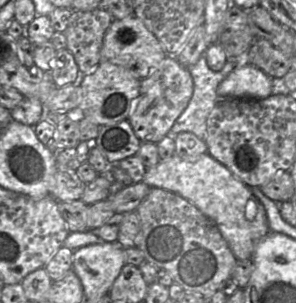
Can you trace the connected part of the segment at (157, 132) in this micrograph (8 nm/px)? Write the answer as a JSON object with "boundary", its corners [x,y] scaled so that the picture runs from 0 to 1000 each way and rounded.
{"boundary":[[[564,182],[500,254],[476,264],[473,317],[429,393],[476,469],[530,475],[574,442],[581,416],[649,320],[652,287],[639,228],[581,182]]]}

